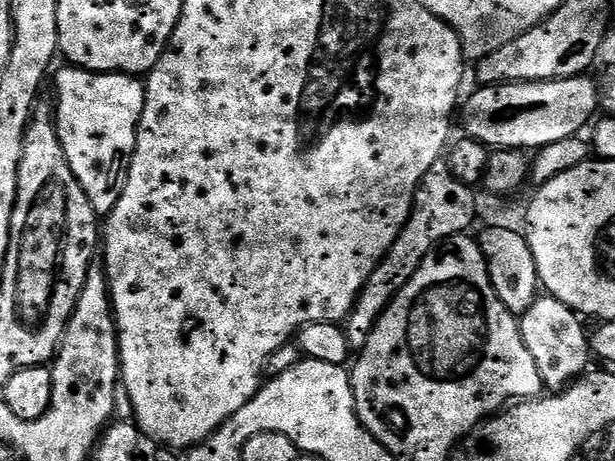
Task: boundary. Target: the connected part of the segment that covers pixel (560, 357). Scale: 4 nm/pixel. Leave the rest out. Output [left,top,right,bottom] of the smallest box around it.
[520,293,592,393]

